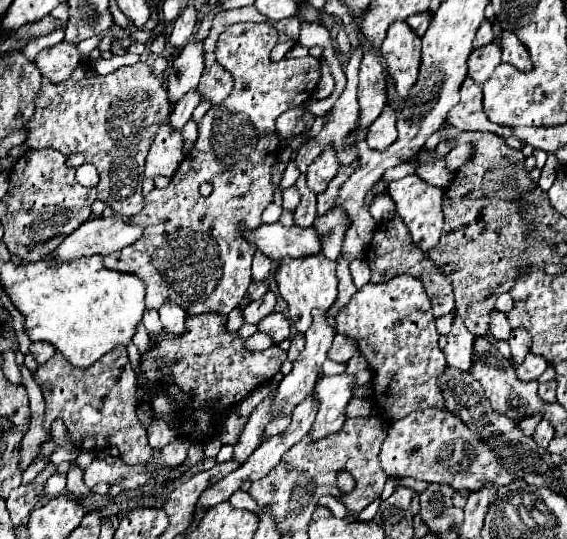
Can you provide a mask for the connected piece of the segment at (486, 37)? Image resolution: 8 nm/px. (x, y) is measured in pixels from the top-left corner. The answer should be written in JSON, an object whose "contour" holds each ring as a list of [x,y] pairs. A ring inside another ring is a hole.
{"contour":[[[484,20],[476,32],[476,38],[474,38],[474,48],[482,48],[486,44],[490,44],[494,40],[494,34],[492,34],[492,26],[488,20]]]}

